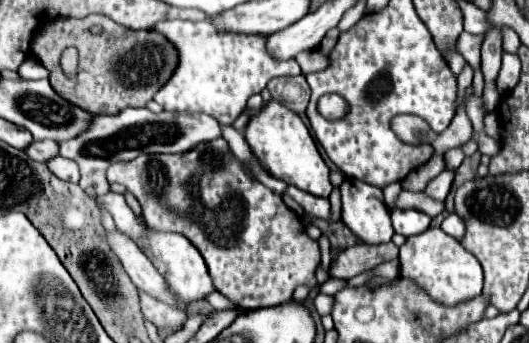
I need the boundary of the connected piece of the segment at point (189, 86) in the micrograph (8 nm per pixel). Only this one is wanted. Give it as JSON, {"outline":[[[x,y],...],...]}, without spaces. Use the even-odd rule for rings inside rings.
{"outline":[[[211,19],[205,21],[161,21],[151,27],[177,47],[179,63],[169,83],[157,91],[157,101],[165,111],[193,111],[213,115],[219,123],[231,125],[245,109],[251,95],[261,93],[267,83],[283,75],[299,75],[295,59],[275,61],[265,51],[265,37],[245,33],[219,33]]]}

